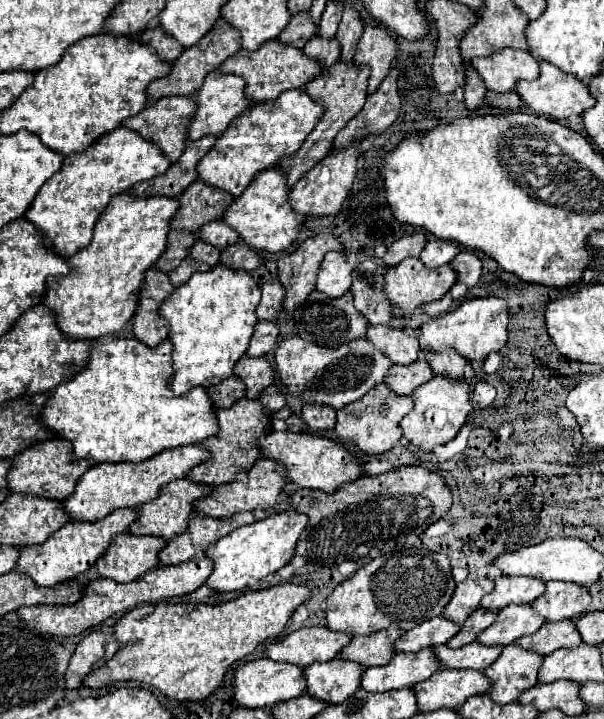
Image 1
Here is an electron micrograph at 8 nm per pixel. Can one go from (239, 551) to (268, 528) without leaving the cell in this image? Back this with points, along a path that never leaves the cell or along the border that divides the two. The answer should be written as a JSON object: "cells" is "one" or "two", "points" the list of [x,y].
{"cells":"one","points":[[255,543]]}

